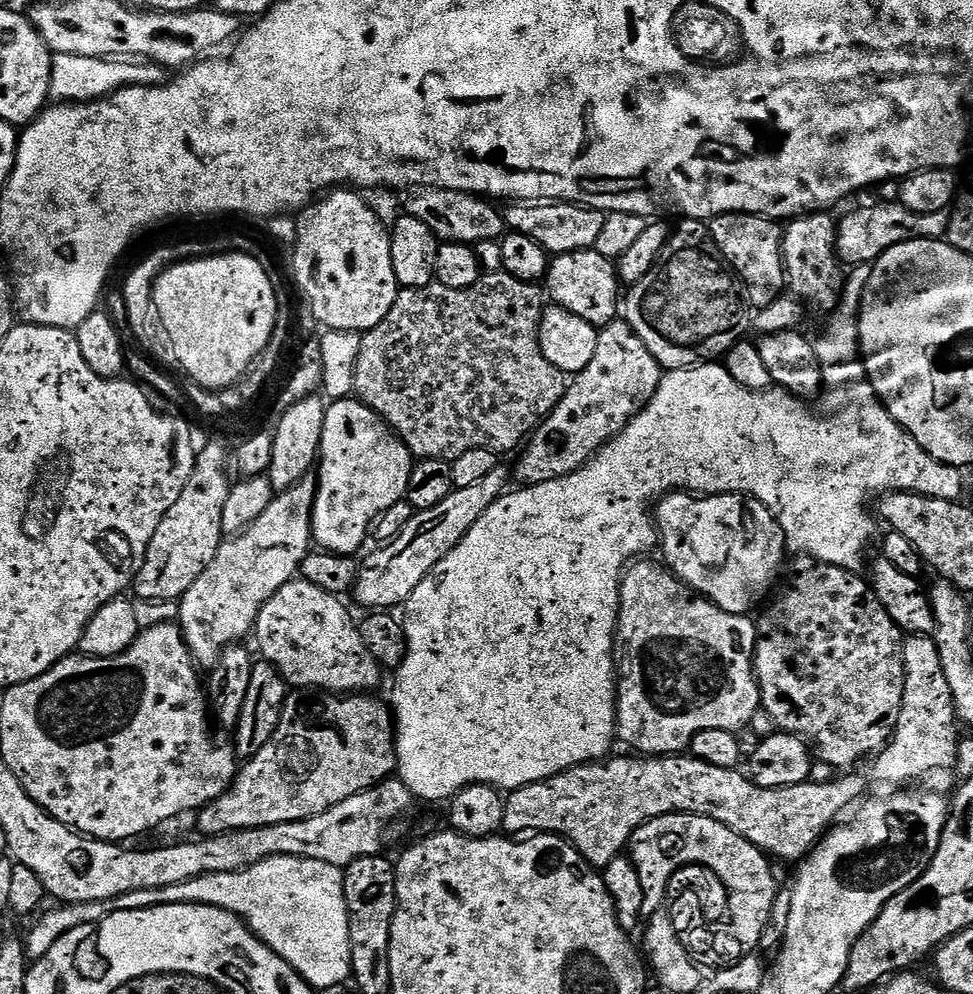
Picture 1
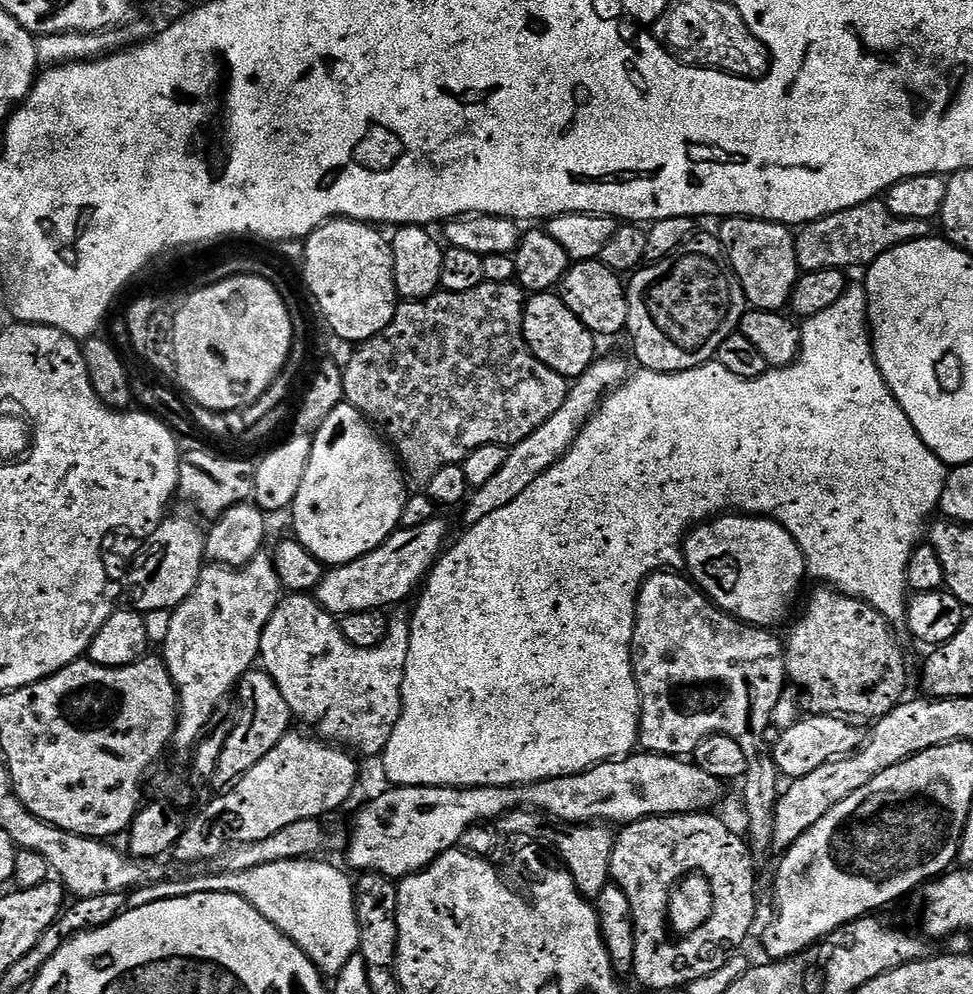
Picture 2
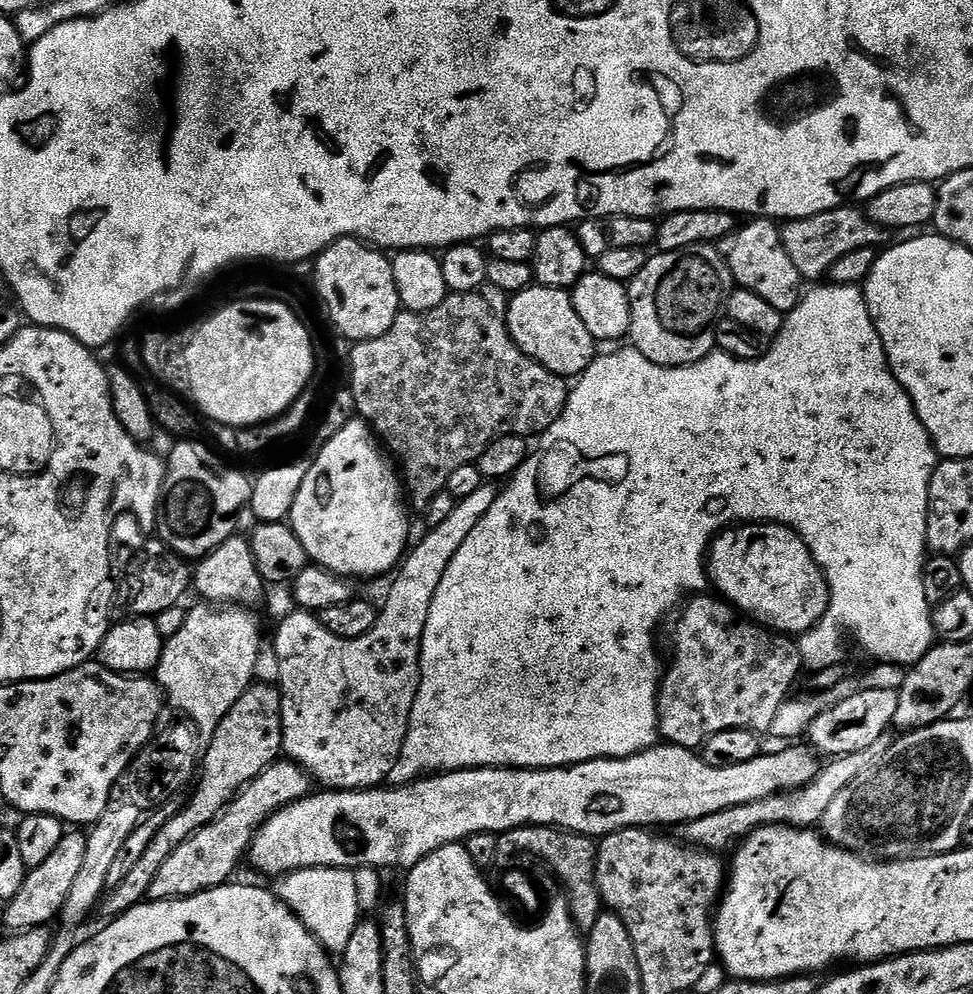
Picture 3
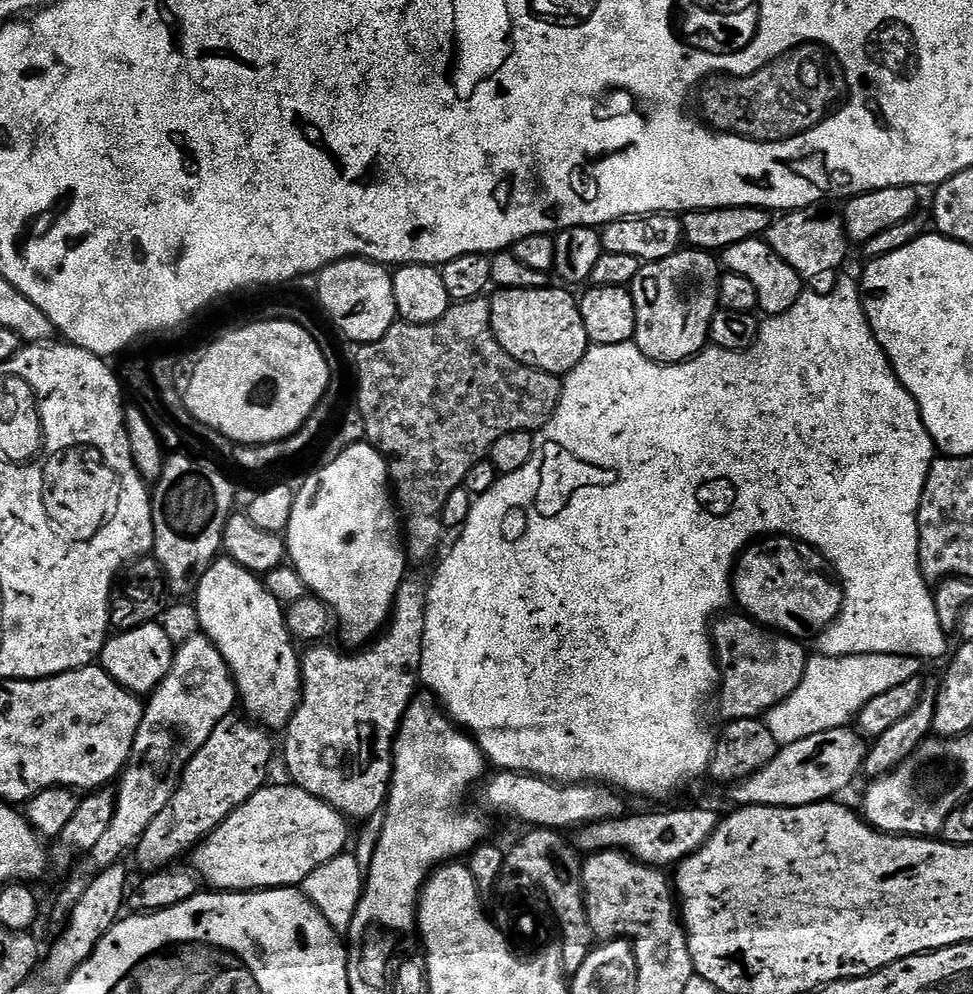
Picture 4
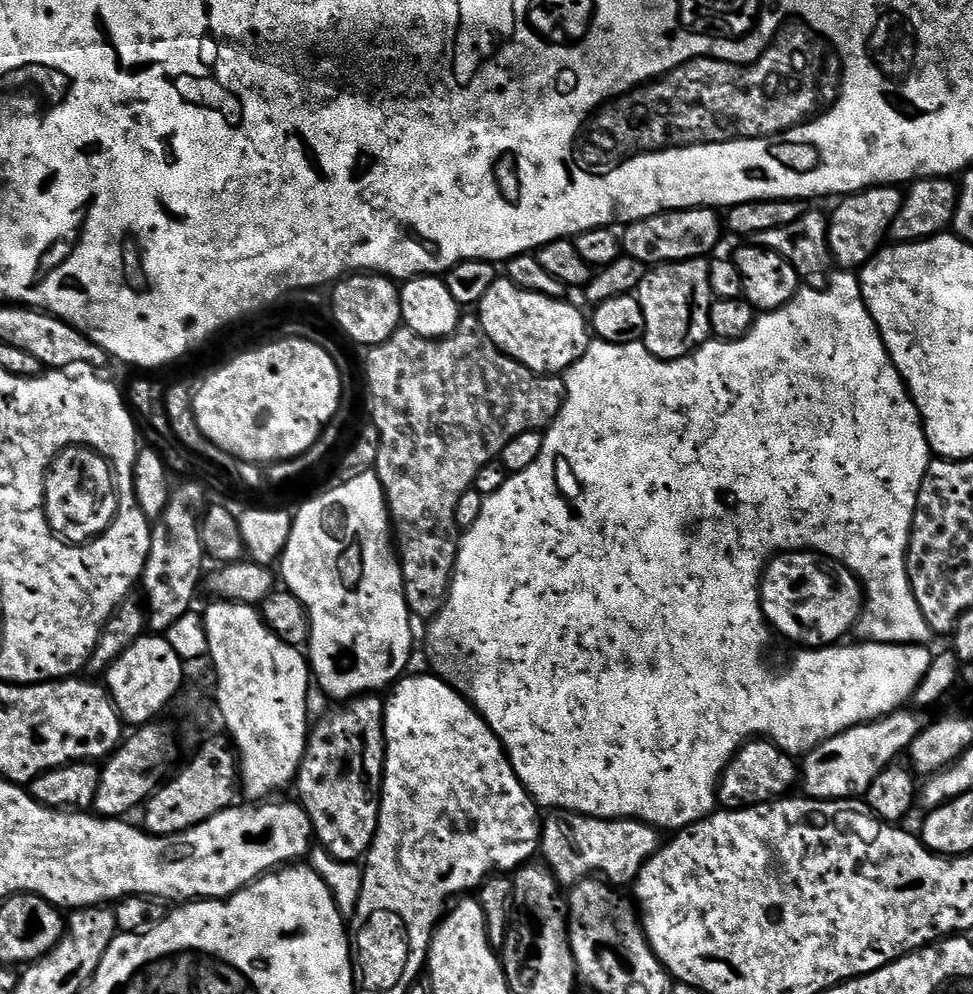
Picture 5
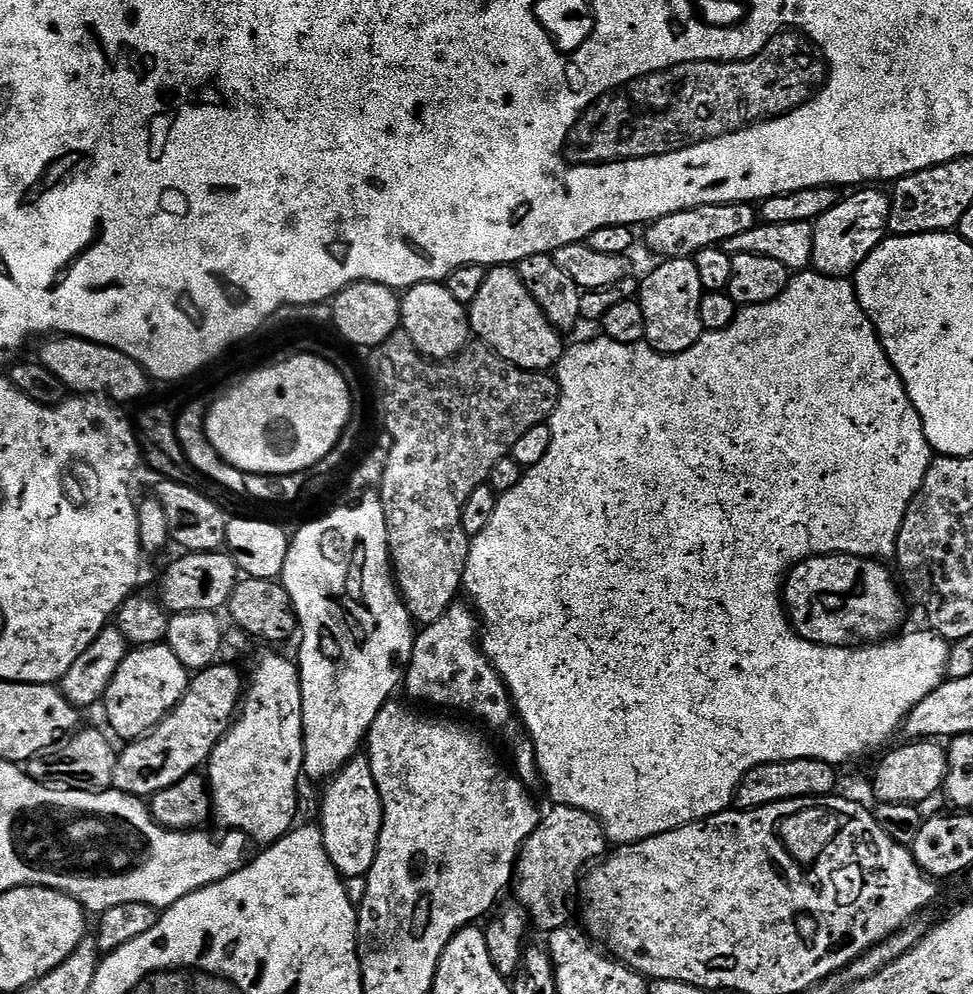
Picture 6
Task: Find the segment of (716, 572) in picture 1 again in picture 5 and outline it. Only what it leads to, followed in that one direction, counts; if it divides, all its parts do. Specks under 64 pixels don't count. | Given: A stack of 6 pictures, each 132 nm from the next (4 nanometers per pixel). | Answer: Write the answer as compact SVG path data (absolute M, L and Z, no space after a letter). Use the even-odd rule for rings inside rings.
M782 552L772 557L768 561L767 568L762 573L760 581L760 605L764 611L764 616L768 619L769 625L777 633L780 632L788 640L793 640L794 643L800 644L796 646L803 646L804 648L826 648L835 646L845 639L847 632L851 633L856 627L856 621L860 619L860 610L864 606L864 590L860 587L860 580L847 568L844 564L839 564L836 560L830 560L826 556L821 556L818 552Z

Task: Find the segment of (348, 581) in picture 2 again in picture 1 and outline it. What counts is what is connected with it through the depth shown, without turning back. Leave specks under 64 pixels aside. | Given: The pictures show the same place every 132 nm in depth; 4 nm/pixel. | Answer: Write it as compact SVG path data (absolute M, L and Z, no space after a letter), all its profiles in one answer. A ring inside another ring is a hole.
M497 466L485 474L482 479L465 488L453 488L451 494L442 498L438 506L430 506L430 510L416 512L406 522L401 532L387 541L383 546L376 546L372 553L363 561L359 561L356 569L354 593L356 600L364 610L396 610L407 604L410 594L418 590L418 582L470 534L474 522L494 506L499 496L504 495L510 484L510 472L504 466Z

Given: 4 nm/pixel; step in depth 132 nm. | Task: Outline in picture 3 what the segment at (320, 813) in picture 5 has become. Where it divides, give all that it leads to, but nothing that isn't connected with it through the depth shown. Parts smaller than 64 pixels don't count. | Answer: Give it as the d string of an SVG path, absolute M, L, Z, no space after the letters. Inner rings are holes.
M485 482L481 488L474 490L474 494L458 500L454 511L441 524L428 528L425 536L411 545L391 577L388 597L384 605L379 605L374 630L370 630L370 634L362 634L362 638L353 640L338 638L338 634L330 634L330 630L322 626L319 615L303 610L292 610L277 626L276 676L280 679L282 752L293 764L307 772L315 783L317 780L321 789L359 792L365 788L379 788L387 781L390 770L394 770L404 739L408 736L410 710L420 689L420 647L426 618L430 618L430 602L434 602L434 594L438 594L446 566L454 562L454 554L458 554L462 542L470 538L474 526L486 518L497 495L497 485Z

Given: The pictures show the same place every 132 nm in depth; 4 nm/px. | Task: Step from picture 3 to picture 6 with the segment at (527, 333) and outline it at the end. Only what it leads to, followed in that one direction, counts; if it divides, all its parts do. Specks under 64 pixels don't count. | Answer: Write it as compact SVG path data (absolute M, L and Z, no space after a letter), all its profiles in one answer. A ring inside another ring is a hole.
M496 266L485 275L478 298L474 298L468 308L468 323L479 343L527 372L555 369L566 347L565 337L557 332L546 314L542 314L538 302L534 302L530 290L526 290L522 278L512 266Z

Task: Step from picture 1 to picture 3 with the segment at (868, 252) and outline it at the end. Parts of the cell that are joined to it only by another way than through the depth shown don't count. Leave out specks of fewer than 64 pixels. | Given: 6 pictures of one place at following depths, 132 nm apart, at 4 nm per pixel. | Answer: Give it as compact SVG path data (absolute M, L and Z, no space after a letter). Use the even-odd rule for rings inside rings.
M845 206L822 214L814 214L810 218L789 220L780 228L780 237L786 246L786 254L790 254L790 262L798 266L798 274L805 281L816 279L819 281L827 277L831 268L844 255L863 248L876 248L885 243L883 242L885 233L873 224L861 209L859 212L856 208L859 207Z

